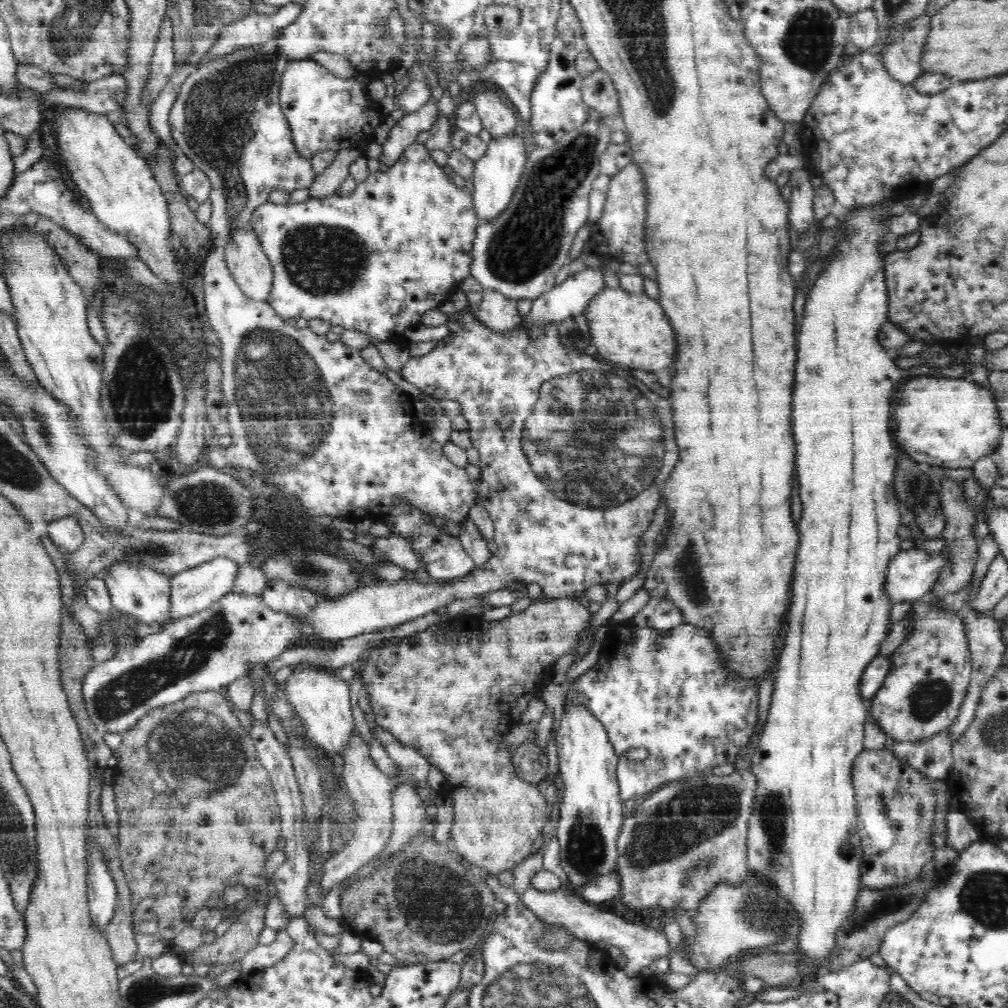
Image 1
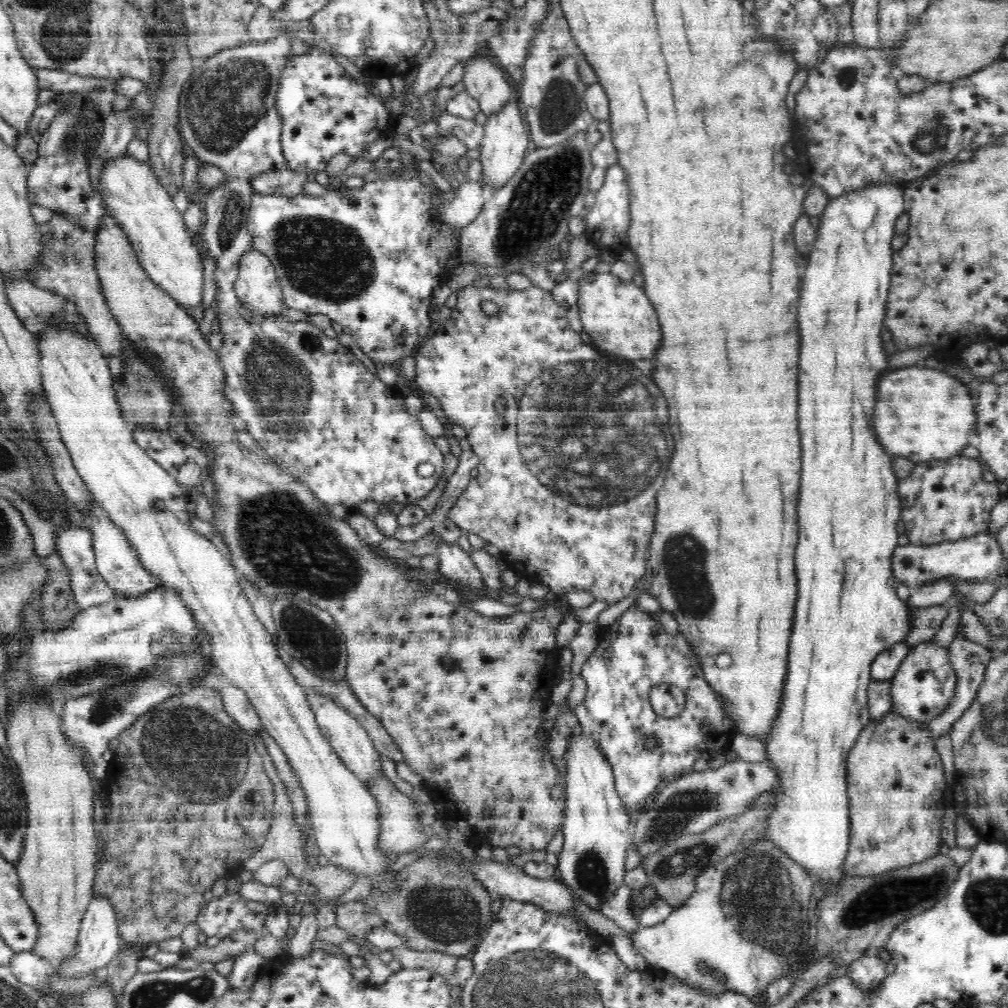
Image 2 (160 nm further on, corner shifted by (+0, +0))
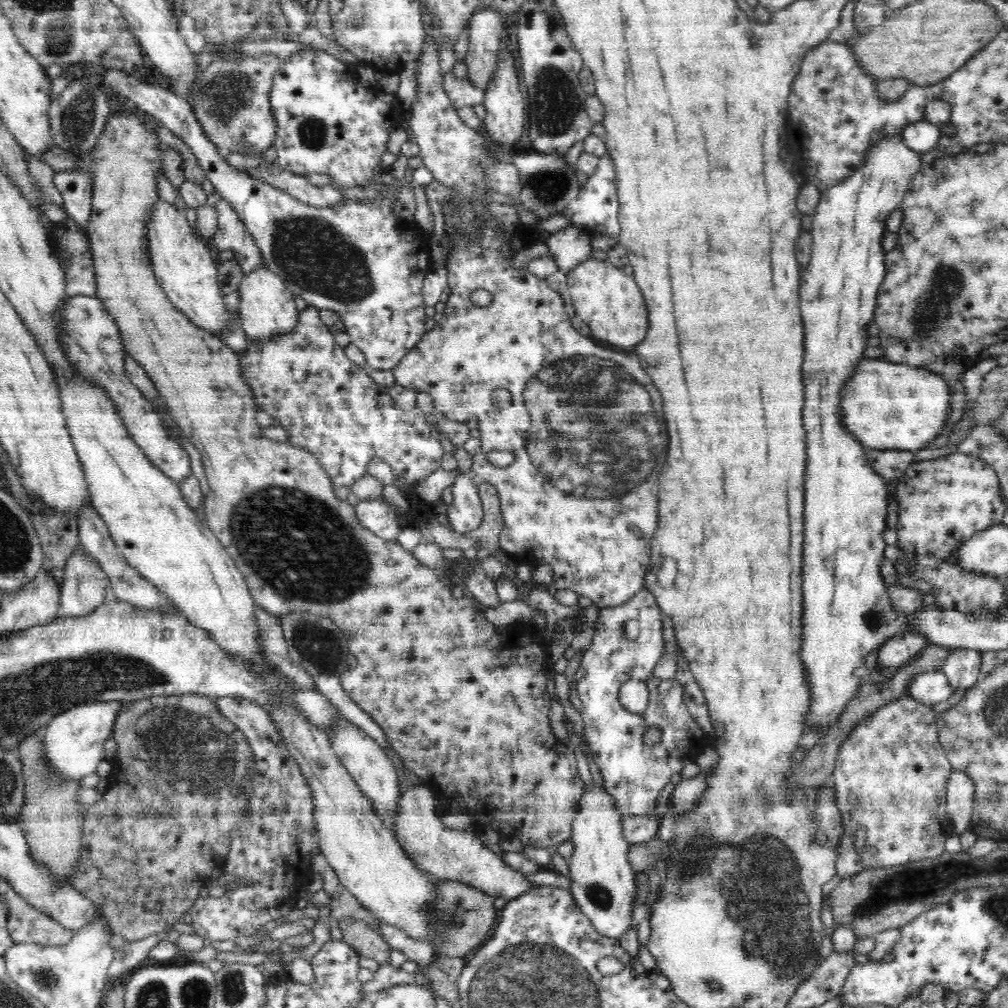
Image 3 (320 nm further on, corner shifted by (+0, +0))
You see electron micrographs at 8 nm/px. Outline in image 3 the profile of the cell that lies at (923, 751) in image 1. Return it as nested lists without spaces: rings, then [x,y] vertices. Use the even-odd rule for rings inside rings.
[[[972,649],[950,650],[950,656],[944,660],[942,669],[954,690],[964,688],[966,692],[978,682],[981,655],[981,651]]]

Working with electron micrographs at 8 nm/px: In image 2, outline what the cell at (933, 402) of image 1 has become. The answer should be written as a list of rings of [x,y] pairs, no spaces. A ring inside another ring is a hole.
[[[923,365],[886,371],[881,375],[882,380],[877,380],[878,408],[874,411],[873,432],[878,432],[877,441],[885,451],[892,456],[906,457],[916,464],[960,456],[977,425],[978,405],[974,406],[974,402],[970,400],[968,387],[962,386],[958,379],[950,377],[944,371]]]

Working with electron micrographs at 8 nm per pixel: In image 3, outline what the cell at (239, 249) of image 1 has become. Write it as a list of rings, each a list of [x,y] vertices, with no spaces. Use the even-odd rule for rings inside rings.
[[[266,264],[244,274],[238,290],[241,292],[239,321],[242,323],[248,341],[266,341],[268,337],[274,337],[275,334],[292,333],[295,330],[299,320],[295,297],[286,289],[284,282],[277,274],[270,272]]]

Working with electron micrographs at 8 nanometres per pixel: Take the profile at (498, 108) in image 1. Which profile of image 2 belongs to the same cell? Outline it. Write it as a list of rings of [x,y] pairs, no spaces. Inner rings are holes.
[[[471,56],[464,72],[466,93],[478,101],[480,111],[488,118],[496,115],[512,98],[512,85],[503,76],[502,70],[488,56]]]

